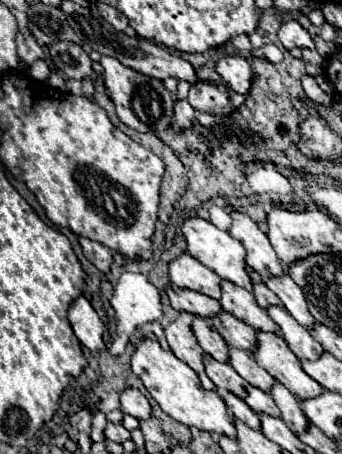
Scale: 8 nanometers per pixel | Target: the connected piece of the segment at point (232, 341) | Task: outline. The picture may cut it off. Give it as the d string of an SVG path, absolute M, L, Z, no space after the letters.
M219 311L211 319L213 319L215 329L219 331L219 335L225 339L225 343L229 347L239 347L239 349L253 353L253 343L255 343L255 329L253 327L245 325L243 321L239 321L237 317L233 317L227 311Z

